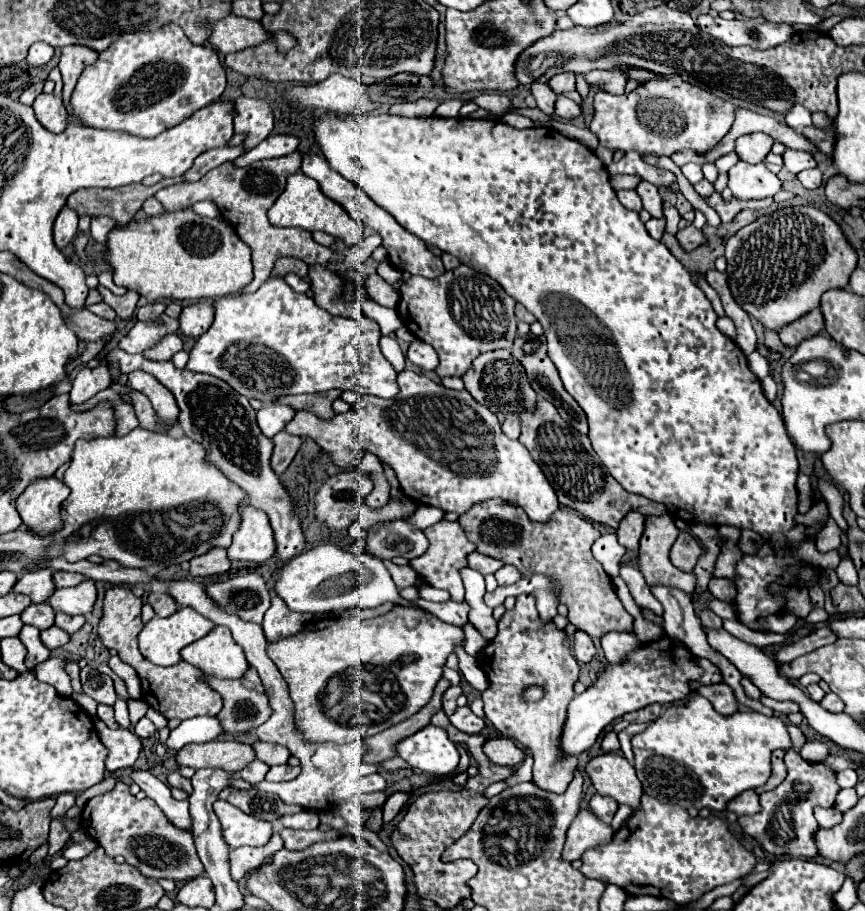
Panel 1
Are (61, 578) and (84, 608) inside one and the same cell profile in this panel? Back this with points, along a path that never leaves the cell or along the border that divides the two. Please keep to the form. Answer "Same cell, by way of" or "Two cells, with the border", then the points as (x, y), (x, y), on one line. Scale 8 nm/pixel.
Two cells, with the border (57, 587), (63, 588), (77, 586), (78, 584), (80, 584), (80, 582), (83, 582), (85, 579)

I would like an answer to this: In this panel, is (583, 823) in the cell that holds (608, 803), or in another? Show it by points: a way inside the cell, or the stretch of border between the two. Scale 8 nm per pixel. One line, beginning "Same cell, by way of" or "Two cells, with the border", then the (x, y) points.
Two cells, with the border (588, 808), (589, 811), (594, 816), (596, 816), (598, 820), (601, 820), (602, 822), (604, 822), (604, 824), (610, 825)

